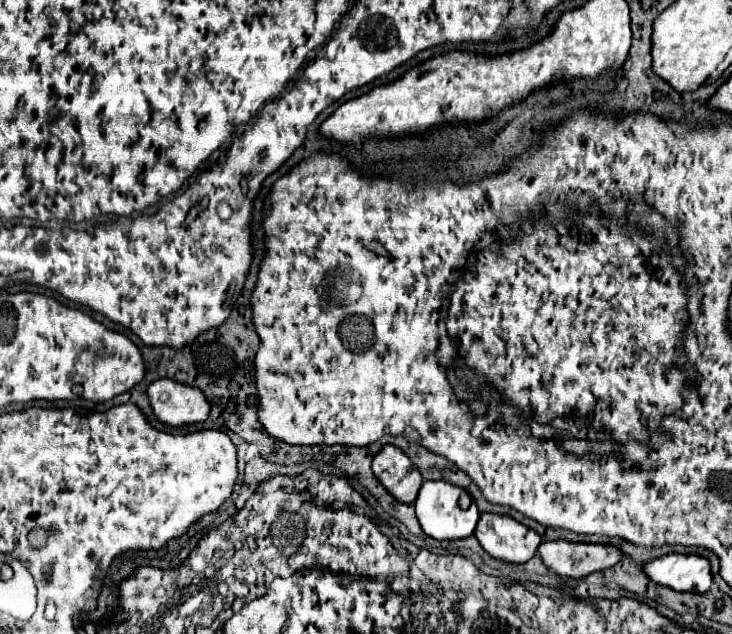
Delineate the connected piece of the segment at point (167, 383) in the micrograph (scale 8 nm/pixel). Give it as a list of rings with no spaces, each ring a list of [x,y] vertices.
[[[161,378],[149,386],[147,394],[155,416],[163,424],[185,426],[209,418],[209,402],[199,388]]]

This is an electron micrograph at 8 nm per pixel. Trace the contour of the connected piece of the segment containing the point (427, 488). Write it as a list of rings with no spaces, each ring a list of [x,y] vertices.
[[[431,480],[431,482],[423,482],[421,492],[415,500],[415,512],[417,512],[417,520],[423,528],[423,532],[435,540],[455,540],[455,538],[467,538],[473,534],[477,520],[479,520],[479,510],[475,506],[475,502],[467,508],[461,510],[457,506],[457,498],[461,496],[461,488],[455,484],[449,484],[445,480]]]

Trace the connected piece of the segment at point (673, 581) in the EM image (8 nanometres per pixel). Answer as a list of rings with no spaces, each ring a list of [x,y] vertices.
[[[667,554],[659,560],[649,562],[645,570],[653,580],[657,580],[657,584],[669,586],[677,592],[703,594],[713,584],[709,560],[703,556]]]

